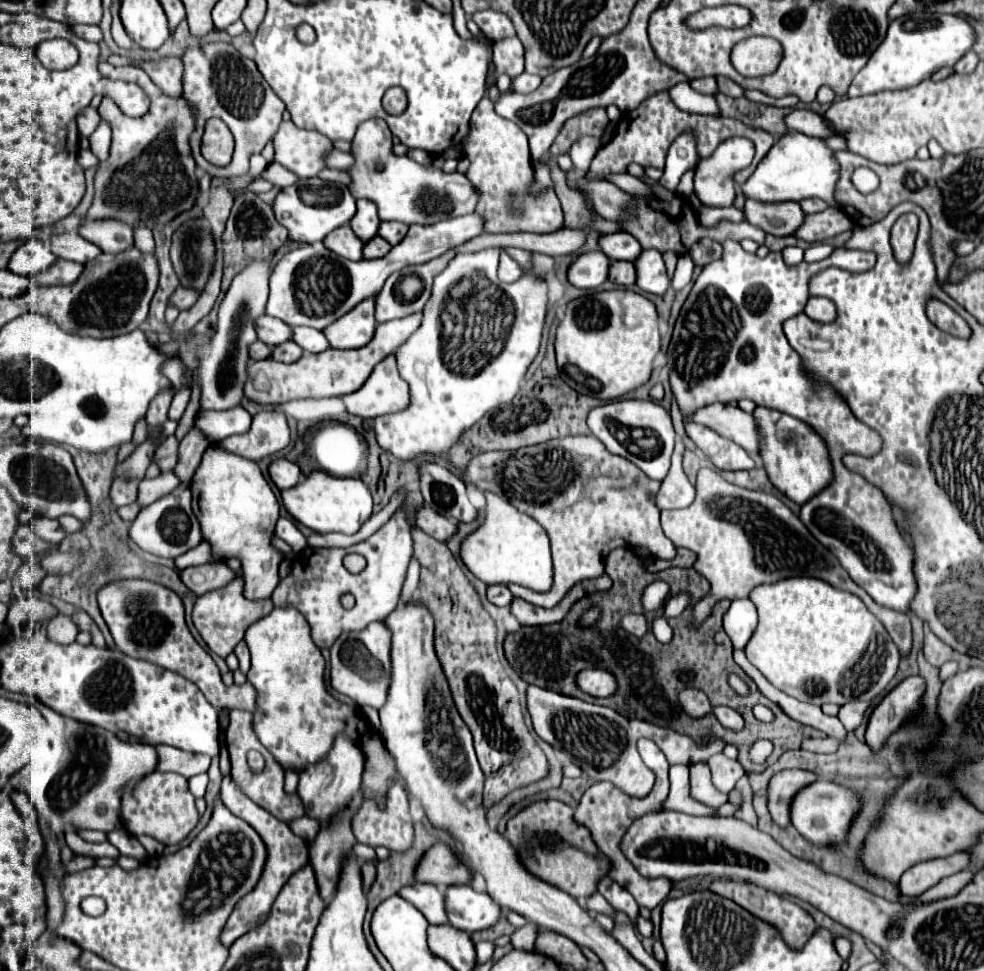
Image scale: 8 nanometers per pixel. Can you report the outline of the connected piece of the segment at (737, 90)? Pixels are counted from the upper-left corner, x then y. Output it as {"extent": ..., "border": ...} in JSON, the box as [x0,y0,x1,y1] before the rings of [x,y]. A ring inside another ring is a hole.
{"extent":[716,77,742,97],"border":[[[716,77],[718,81],[718,91],[724,95],[732,95],[732,97],[740,97],[742,95],[742,87],[738,83],[734,83],[728,77]]]}

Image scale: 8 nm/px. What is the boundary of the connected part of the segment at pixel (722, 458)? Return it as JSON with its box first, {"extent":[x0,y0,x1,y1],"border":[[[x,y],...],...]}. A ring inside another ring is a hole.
{"extent":[684,423,754,471],"border":[[[688,423],[684,425],[688,437],[696,443],[696,447],[720,469],[720,471],[742,471],[742,469],[752,469],[754,459],[734,441],[720,437],[712,429],[698,425],[698,423]]]}

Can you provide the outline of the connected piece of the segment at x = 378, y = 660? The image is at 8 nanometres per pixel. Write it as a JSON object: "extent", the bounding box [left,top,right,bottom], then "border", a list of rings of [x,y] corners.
{"extent":[330,623,392,709],"border":[[[370,623],[364,631],[344,633],[330,649],[330,683],[332,689],[354,699],[360,707],[368,705],[380,709],[388,695],[392,661],[390,661],[392,633],[388,633],[388,625]]]}

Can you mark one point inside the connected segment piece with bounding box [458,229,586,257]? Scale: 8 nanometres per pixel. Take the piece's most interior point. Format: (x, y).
(566, 241)

